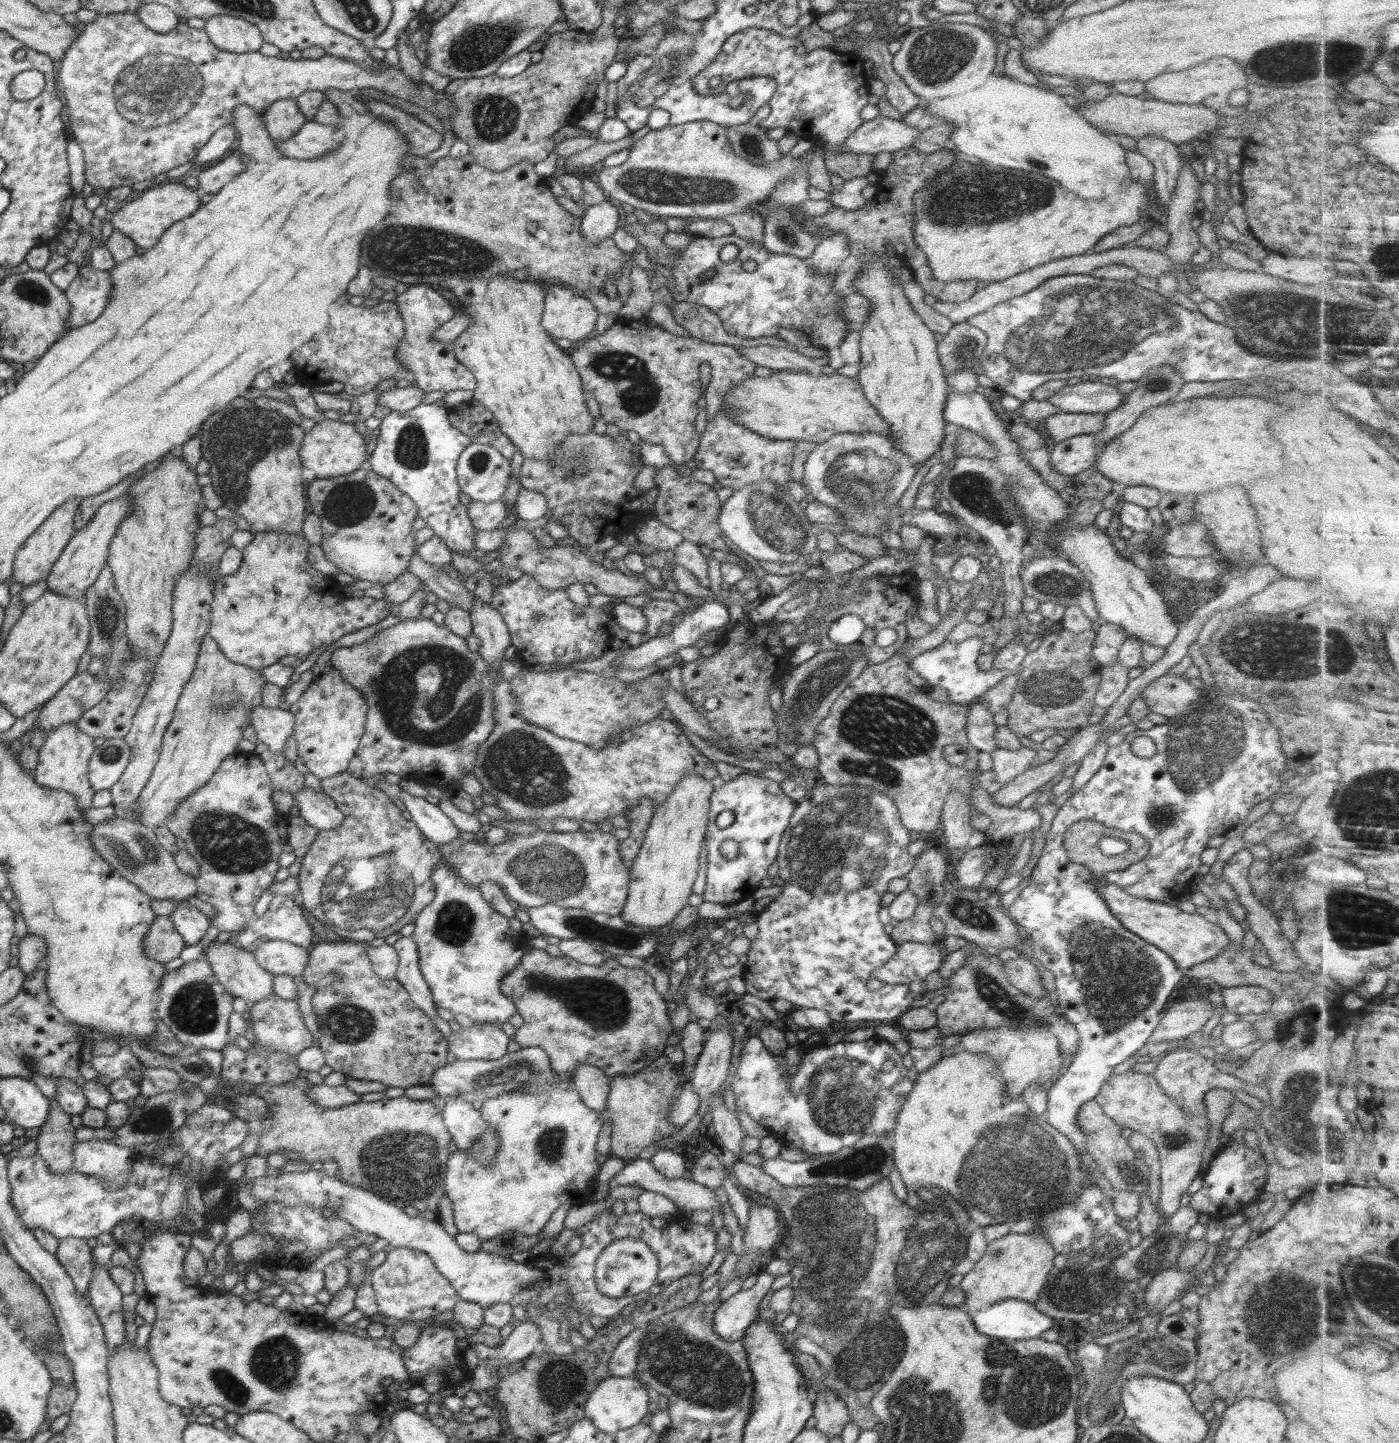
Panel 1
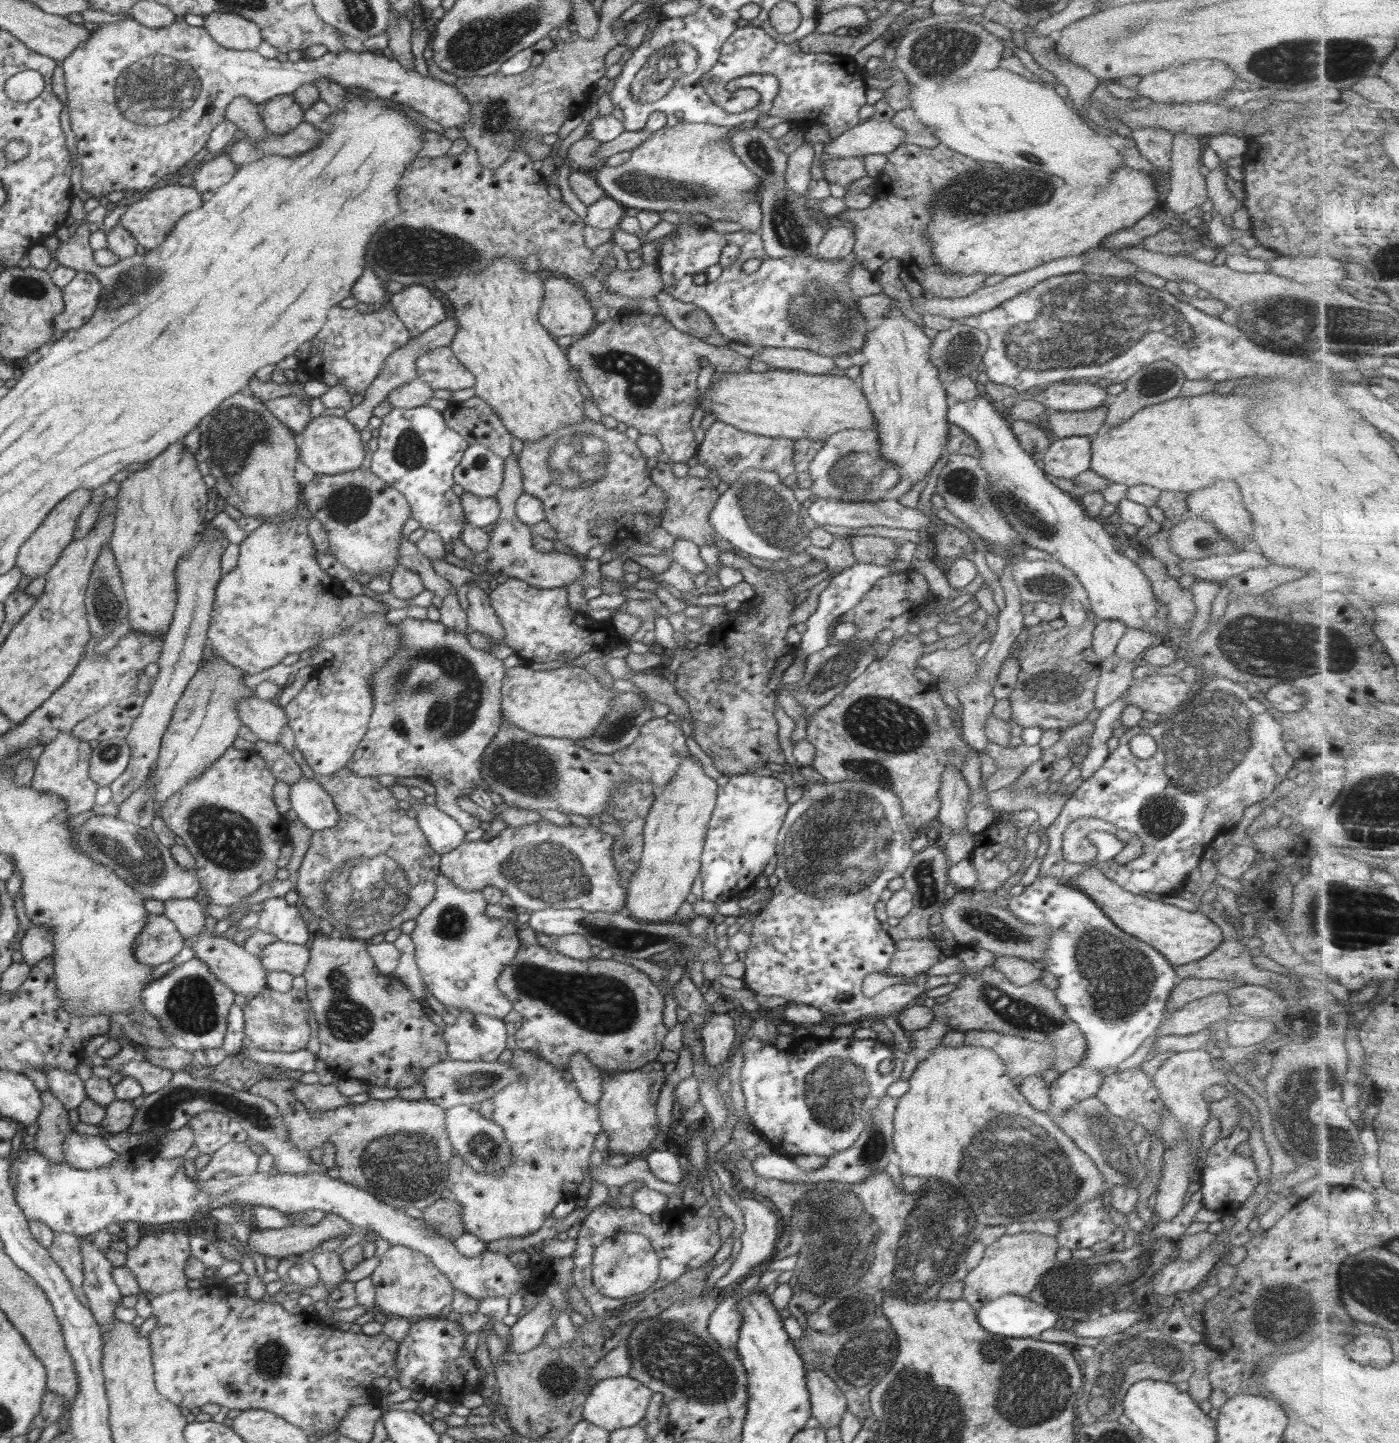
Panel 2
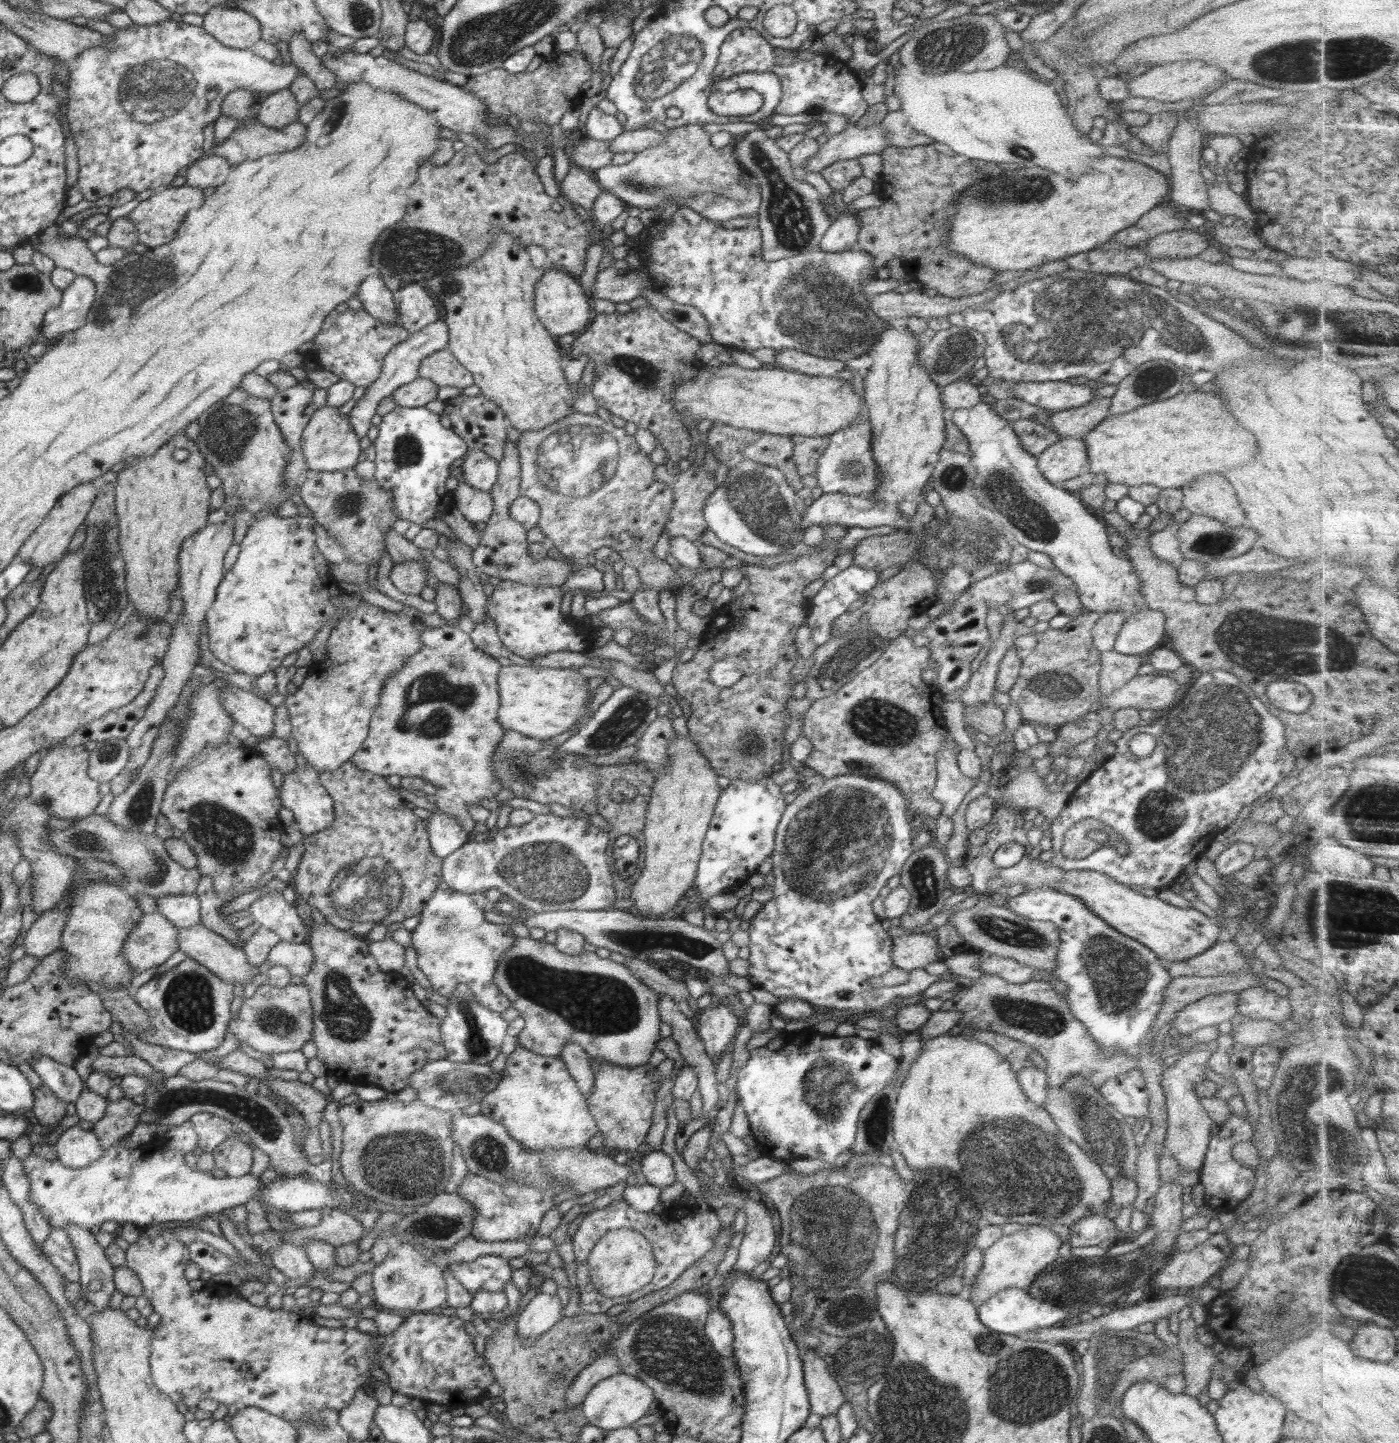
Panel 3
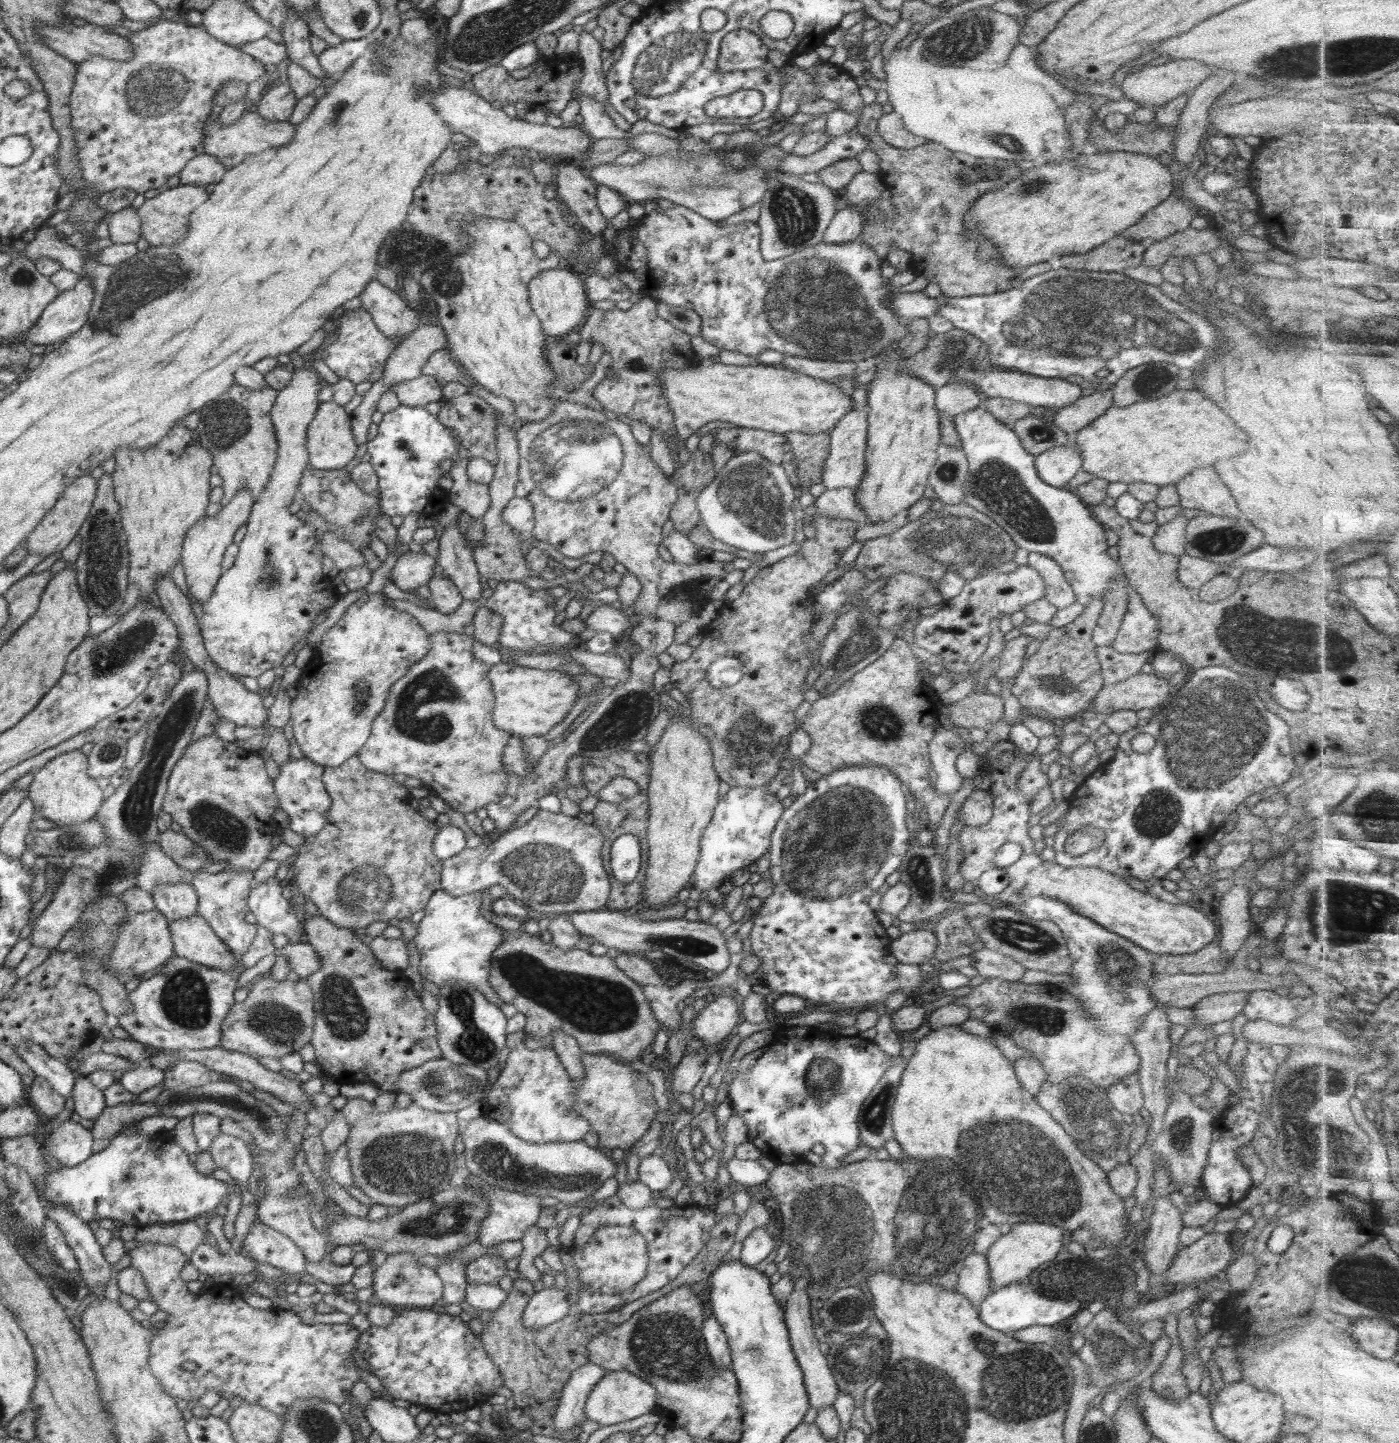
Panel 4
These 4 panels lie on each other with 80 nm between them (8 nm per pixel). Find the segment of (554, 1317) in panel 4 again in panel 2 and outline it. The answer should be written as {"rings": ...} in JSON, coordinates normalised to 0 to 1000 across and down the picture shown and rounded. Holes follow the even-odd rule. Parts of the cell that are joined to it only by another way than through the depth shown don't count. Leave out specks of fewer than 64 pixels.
{"rings":[[[386,897],[385,904],[372,913],[364,922],[365,929],[363,929],[363,934],[373,938],[386,932],[389,924],[397,918],[395,906],[394,901]]]}

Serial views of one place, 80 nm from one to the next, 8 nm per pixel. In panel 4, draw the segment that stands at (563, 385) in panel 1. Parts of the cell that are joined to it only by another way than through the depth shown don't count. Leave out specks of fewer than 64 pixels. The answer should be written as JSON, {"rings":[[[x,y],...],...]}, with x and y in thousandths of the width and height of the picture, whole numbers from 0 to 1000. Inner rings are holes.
{"rings":[[[343,150],[342,152],[340,152],[338,155],[336,155],[332,159],[334,159],[332,162],[337,165],[337,170],[328,177],[325,177],[321,182],[315,183],[315,184],[312,184],[312,186],[305,187],[303,190],[298,192],[299,195],[301,197],[303,202],[305,202],[305,204],[307,204],[307,207],[312,209],[312,212],[313,213],[312,223],[317,228],[320,240],[322,244],[325,246],[325,248],[327,249],[328,252],[335,256],[337,261],[339,261],[340,265],[343,265],[345,269],[352,272],[352,273],[355,274],[358,274],[366,277],[365,279],[368,283],[367,289],[370,289],[374,294],[386,292],[387,290],[390,290],[393,288],[395,286],[396,286],[396,281],[397,281],[399,279],[402,279],[402,277],[392,275],[393,272],[396,270],[396,267],[394,267],[395,265],[396,258],[395,256],[392,253],[392,251],[391,250],[392,245],[390,245],[390,242],[392,233],[389,231],[387,224],[380,215],[377,198],[377,195],[379,195],[380,193],[383,193],[386,188],[389,187],[400,186],[401,177],[394,173],[394,175],[391,177],[391,179],[389,179],[388,180],[384,179],[383,175],[382,175],[382,173],[380,173],[381,166],[372,156],[369,155],[369,154]]]}

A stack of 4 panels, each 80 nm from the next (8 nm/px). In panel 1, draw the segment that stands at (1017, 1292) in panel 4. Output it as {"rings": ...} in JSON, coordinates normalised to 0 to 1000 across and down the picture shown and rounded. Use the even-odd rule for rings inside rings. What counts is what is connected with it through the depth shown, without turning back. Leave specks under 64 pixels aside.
{"rings":[[[718,900],[702,908],[695,909],[694,914],[705,926],[713,929],[743,927],[745,923],[754,920],[754,915],[742,909],[736,902]]]}

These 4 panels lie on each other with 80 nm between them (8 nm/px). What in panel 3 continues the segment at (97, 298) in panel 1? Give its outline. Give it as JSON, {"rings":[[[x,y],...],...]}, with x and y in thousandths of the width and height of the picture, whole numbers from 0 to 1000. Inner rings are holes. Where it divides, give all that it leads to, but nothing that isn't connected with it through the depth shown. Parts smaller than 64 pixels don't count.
{"rings":[[[54,191],[44,202],[43,211],[33,216],[29,236],[35,238],[44,231],[60,226],[68,207],[67,195],[61,191]]]}

